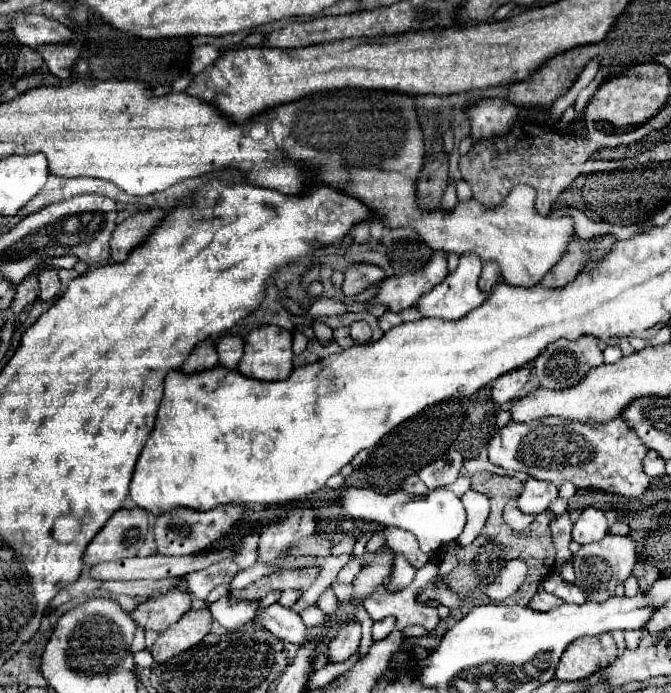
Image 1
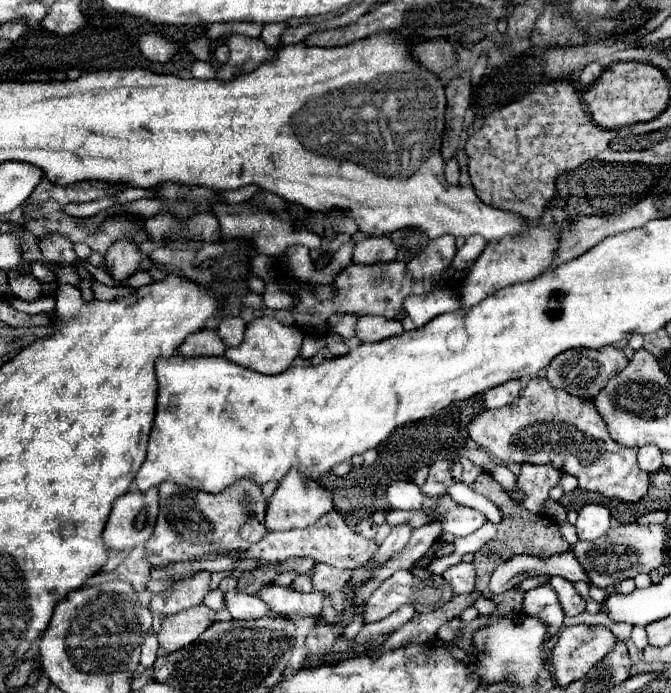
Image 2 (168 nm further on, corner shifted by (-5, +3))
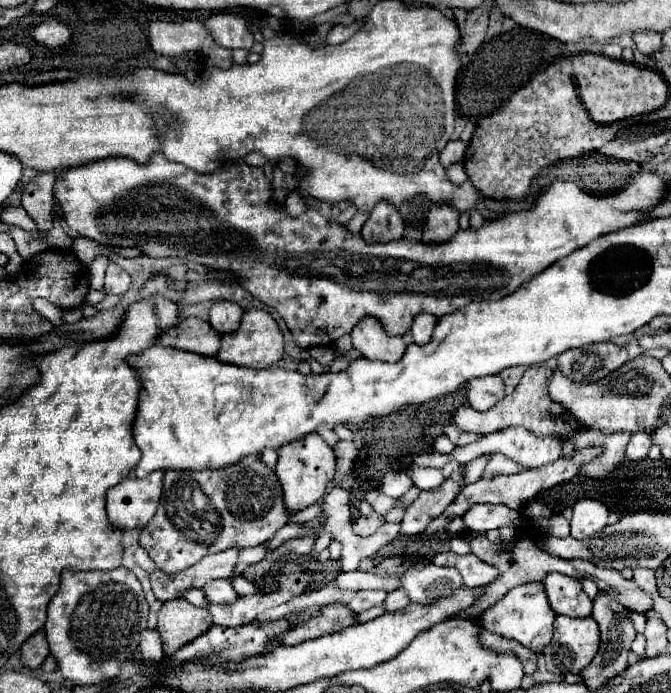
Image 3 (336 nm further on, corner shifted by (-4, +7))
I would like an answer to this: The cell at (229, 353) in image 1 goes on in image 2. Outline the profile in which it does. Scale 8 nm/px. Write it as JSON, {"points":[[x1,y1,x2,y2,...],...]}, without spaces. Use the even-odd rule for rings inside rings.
{"points":[[236,316,236,318,228,318,228,320,220,320,220,324,218,324,218,334,220,334,220,338,224,340,224,344,226,346,236,346,236,344,240,344,242,342,242,336,244,336,244,322,242,322,242,318,238,320,240,316]]}

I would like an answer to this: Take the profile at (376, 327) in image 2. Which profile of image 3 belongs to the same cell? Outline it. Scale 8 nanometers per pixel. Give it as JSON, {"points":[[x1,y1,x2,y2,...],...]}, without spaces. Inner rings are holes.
{"points":[[363,318,351,332,353,348,369,360,397,362,405,352,403,336,391,336,375,318]]}

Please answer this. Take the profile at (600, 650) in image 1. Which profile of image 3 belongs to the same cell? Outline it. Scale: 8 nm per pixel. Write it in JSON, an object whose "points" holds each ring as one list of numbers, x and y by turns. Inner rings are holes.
{"points":[[557,616,555,620,555,634,551,644,543,650,547,670,555,676,565,676,569,672,579,674,597,654,599,650,599,624,589,616,589,618,567,618,567,616]]}

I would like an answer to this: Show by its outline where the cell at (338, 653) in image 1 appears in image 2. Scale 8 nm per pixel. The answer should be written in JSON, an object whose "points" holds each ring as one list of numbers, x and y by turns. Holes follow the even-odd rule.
{"points":[[398,570,388,580,384,580,366,602,366,624,382,620,402,604,412,604,416,612,422,614,428,610,436,610,444,602,454,598,454,590,448,582,446,590,426,590,426,586,428,584,422,582,418,576,410,574,410,570]]}

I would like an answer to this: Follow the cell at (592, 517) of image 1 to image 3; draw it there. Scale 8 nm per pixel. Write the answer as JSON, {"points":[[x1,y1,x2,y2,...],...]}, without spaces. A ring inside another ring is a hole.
{"points":[[579,500,573,506,573,518,571,518,571,536,581,540,587,536,593,536,595,532,603,530,607,524,609,510,599,500]]}

